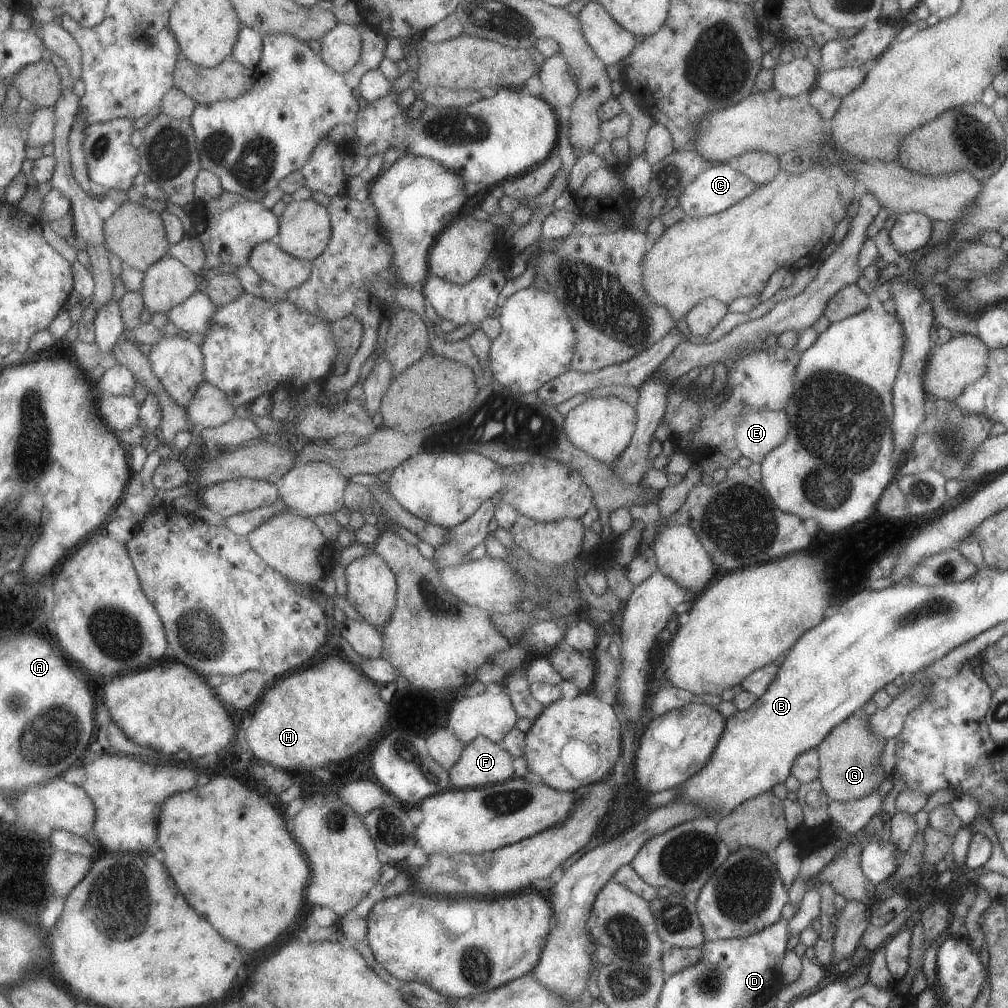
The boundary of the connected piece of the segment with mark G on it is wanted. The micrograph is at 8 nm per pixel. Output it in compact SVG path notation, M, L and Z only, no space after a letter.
M861 710L836 724L816 746L818 752L818 779L832 801L854 801L877 789L886 777L881 766L881 751L886 741L872 733L868 716Z

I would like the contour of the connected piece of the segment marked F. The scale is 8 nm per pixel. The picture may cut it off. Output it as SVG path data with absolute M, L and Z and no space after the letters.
M477 737L466 745L461 758L449 769L456 789L472 789L504 783L515 776L515 757L501 744L487 737Z

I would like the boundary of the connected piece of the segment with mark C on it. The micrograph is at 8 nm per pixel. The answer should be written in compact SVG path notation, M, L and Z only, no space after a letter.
M731 162L709 164L708 168L699 173L678 196L681 210L687 217L709 216L739 202L742 198L750 195L757 183L750 181L744 174L741 174Z

